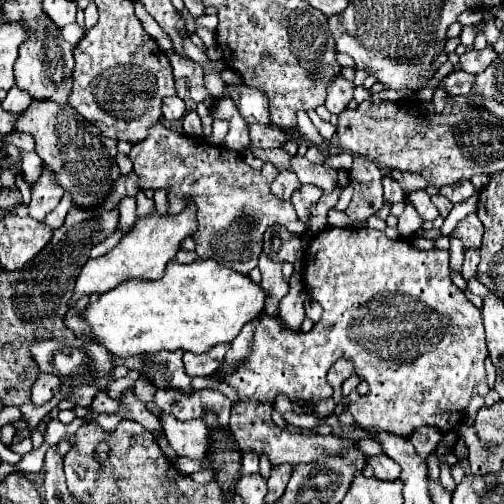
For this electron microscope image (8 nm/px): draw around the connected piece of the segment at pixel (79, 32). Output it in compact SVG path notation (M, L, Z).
M69 24L69 26L65 26L61 32L63 32L63 38L65 38L69 44L75 46L75 44L83 38L85 28L81 28L81 26L77 26L77 24Z

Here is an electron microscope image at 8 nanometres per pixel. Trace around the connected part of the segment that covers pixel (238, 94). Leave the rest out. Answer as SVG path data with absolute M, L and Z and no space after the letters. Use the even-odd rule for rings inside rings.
M239 86L239 88L229 88L225 96L233 98L239 114L245 118L247 124L271 124L269 118L269 102L267 102L267 94L259 88L249 88L249 86Z

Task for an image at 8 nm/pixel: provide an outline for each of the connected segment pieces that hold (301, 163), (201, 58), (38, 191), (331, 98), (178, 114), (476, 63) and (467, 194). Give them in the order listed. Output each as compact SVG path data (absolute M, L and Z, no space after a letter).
M293 156L291 158L291 164L293 164L293 170L295 170L295 174L299 176L299 180L303 184L319 186L325 194L335 188L333 174L337 174L337 170L327 168L323 164L313 164L307 158L303 158L303 156Z
M185 36L185 40L183 40L183 50L185 50L185 54L189 56L189 58L193 58L195 62L199 62L199 64L203 64L205 60L207 60L207 56L191 42L191 38L189 36Z
M41 166L41 176L37 182L29 184L31 188L31 202L29 202L29 216L35 220L43 220L47 212L51 212L61 196L63 196L63 188L57 184L57 176L53 174L53 170Z
M335 74L327 86L327 102L325 102L327 110L333 114L341 114L341 110L353 98L353 88L355 88L353 82L345 80L341 74Z
M171 96L171 98L163 100L163 116L165 116L165 120L173 122L173 120L183 118L183 114L185 114L185 102L179 96Z
M491 46L483 50L467 50L461 54L461 68L469 74L481 74L497 56L499 52Z
M459 180L459 182L455 182L455 184L441 186L441 194L443 194L445 198L449 198L453 204L455 204L455 202L465 202L465 200L471 198L475 192L477 192L477 188L475 188L469 180Z

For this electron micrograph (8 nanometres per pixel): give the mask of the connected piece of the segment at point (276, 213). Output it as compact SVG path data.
M163 124L151 128L149 138L131 148L129 158L141 188L169 188L169 208L173 214L183 210L183 198L195 200L199 228L193 238L199 258L213 258L229 270L249 274L257 266L267 226L283 224L295 234L305 230L291 202L283 202L271 194L269 186L279 172L269 162L261 170L255 170L245 164L241 154L223 146L211 146L203 138L183 136Z

